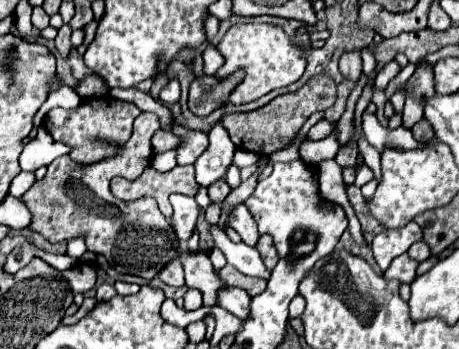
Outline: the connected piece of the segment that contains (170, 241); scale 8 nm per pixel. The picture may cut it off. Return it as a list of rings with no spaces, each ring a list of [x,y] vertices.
[[[140,113],[134,121],[134,133],[128,147],[116,159],[104,159],[92,165],[72,163],[68,155],[54,159],[48,165],[44,179],[34,181],[34,185],[22,195],[24,205],[32,213],[30,231],[38,231],[50,243],[68,241],[72,237],[84,237],[88,251],[102,253],[110,265],[122,273],[140,275],[152,279],[160,273],[164,263],[178,257],[178,239],[160,213],[156,199],[140,197],[136,201],[122,201],[110,193],[110,179],[117,175],[129,181],[137,179],[152,161],[152,135],[160,129],[156,115]]]

